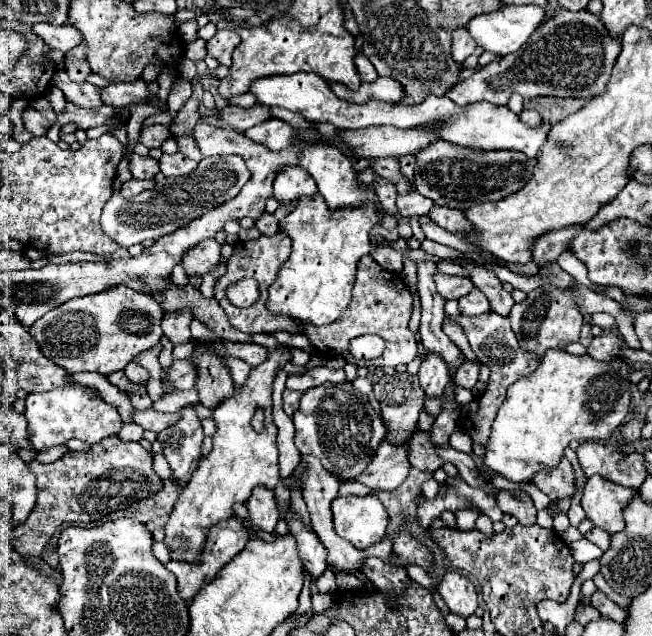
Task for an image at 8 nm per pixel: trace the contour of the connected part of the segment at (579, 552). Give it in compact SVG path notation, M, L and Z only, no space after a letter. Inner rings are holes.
M585 538L569 543L568 547L575 562L579 564L585 564L603 555L603 552L599 547Z

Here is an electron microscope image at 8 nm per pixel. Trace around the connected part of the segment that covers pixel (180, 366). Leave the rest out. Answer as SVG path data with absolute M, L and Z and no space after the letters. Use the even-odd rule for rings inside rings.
M191 359L173 361L169 369L161 371L161 383L169 383L175 389L191 389L195 385L197 371L191 363Z

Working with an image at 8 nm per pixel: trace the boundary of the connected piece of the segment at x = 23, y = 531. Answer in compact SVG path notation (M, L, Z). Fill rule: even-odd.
M117 437L103 439L101 443L93 445L91 451L69 451L65 457L53 461L53 463L39 463L31 461L29 469L37 475L37 503L31 515L27 517L25 523L17 525L13 529L13 547L23 555L23 557L39 557L53 533L65 525L65 523L95 523L105 519L107 515L115 513L117 509L125 509L137 501L143 501L157 491L163 489L163 479L153 471L153 455L145 451L139 443L123 443Z

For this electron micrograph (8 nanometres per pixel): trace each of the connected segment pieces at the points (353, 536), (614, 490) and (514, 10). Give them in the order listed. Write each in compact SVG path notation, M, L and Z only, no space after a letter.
M375 495L337 497L333 501L333 523L337 535L357 549L367 549L385 537L387 511Z
M593 475L585 483L581 507L587 513L587 519L595 523L595 527L607 529L609 533L623 531L625 519L623 509L627 507L629 499L633 499L635 489L621 487L617 483L609 483L599 475Z
M507 5L495 13L477 15L467 23L467 29L471 31L477 45L481 45L485 51L497 53L497 55L509 55L515 53L531 35L533 31L543 23L545 11L537 5Z

